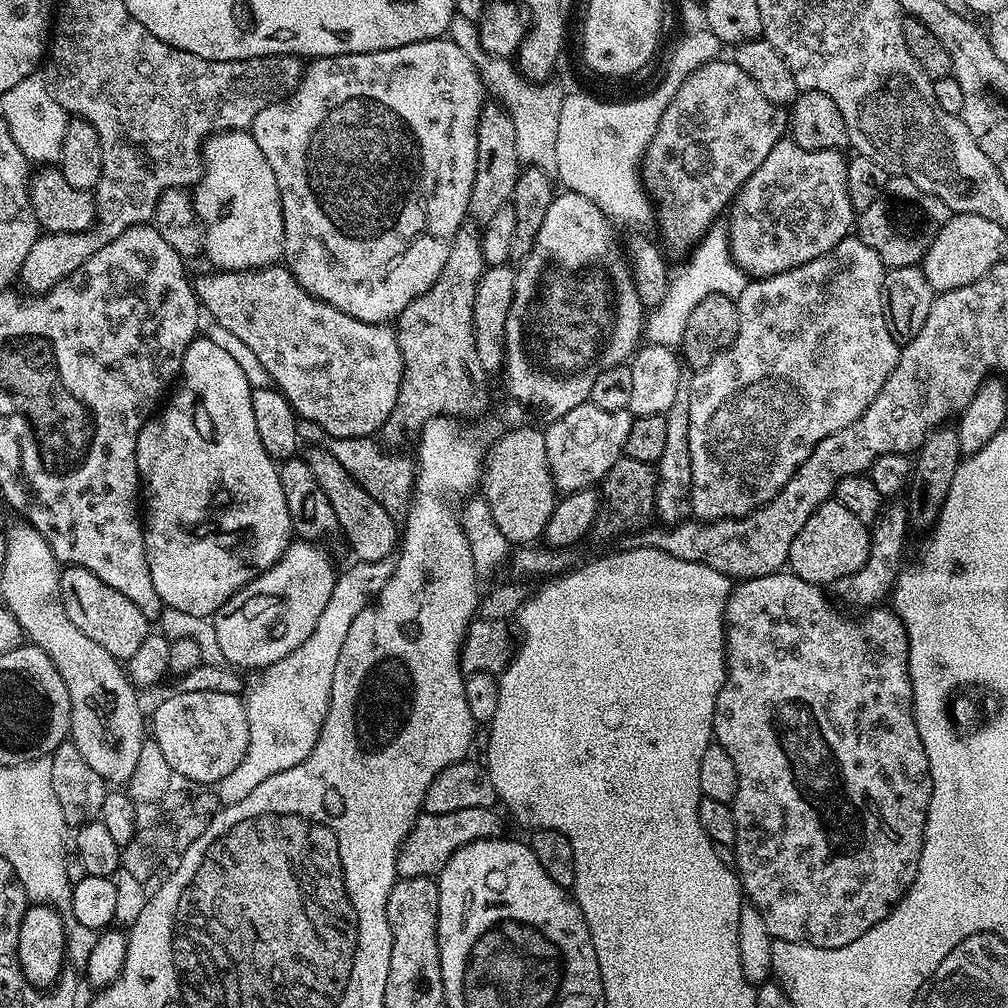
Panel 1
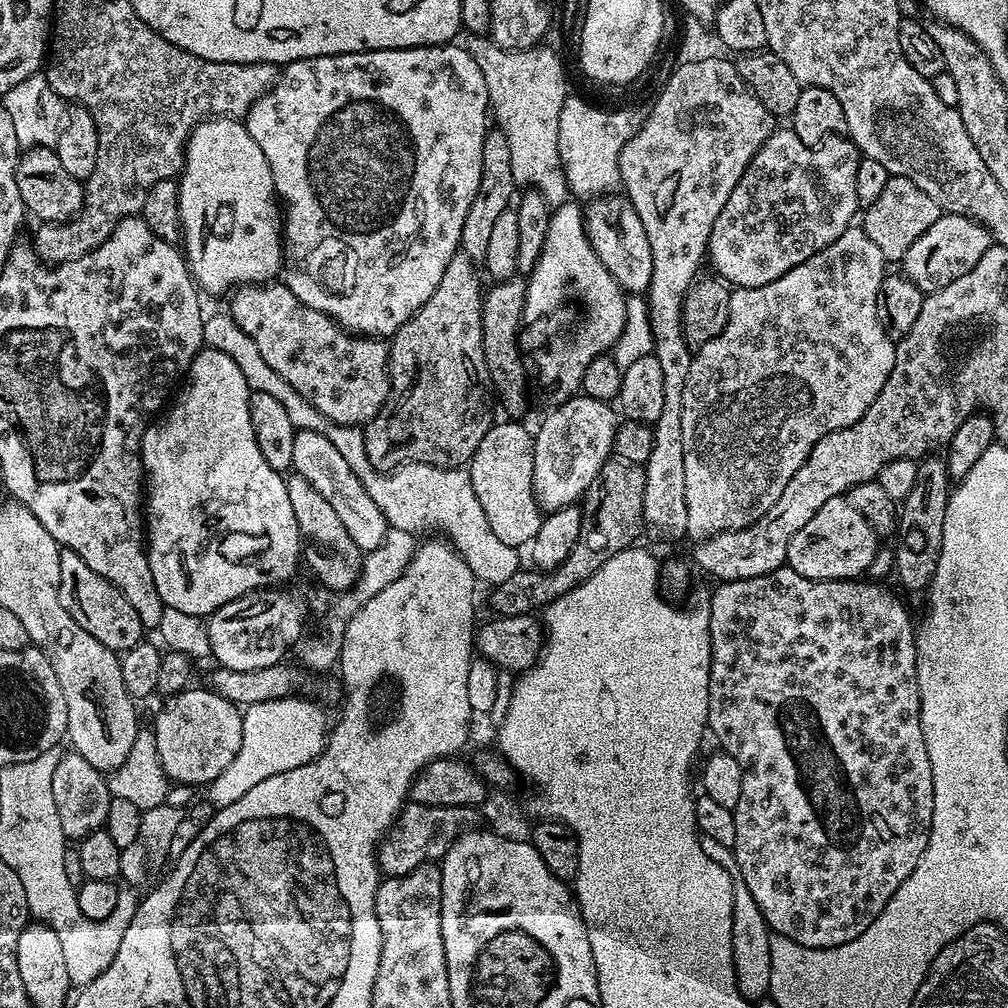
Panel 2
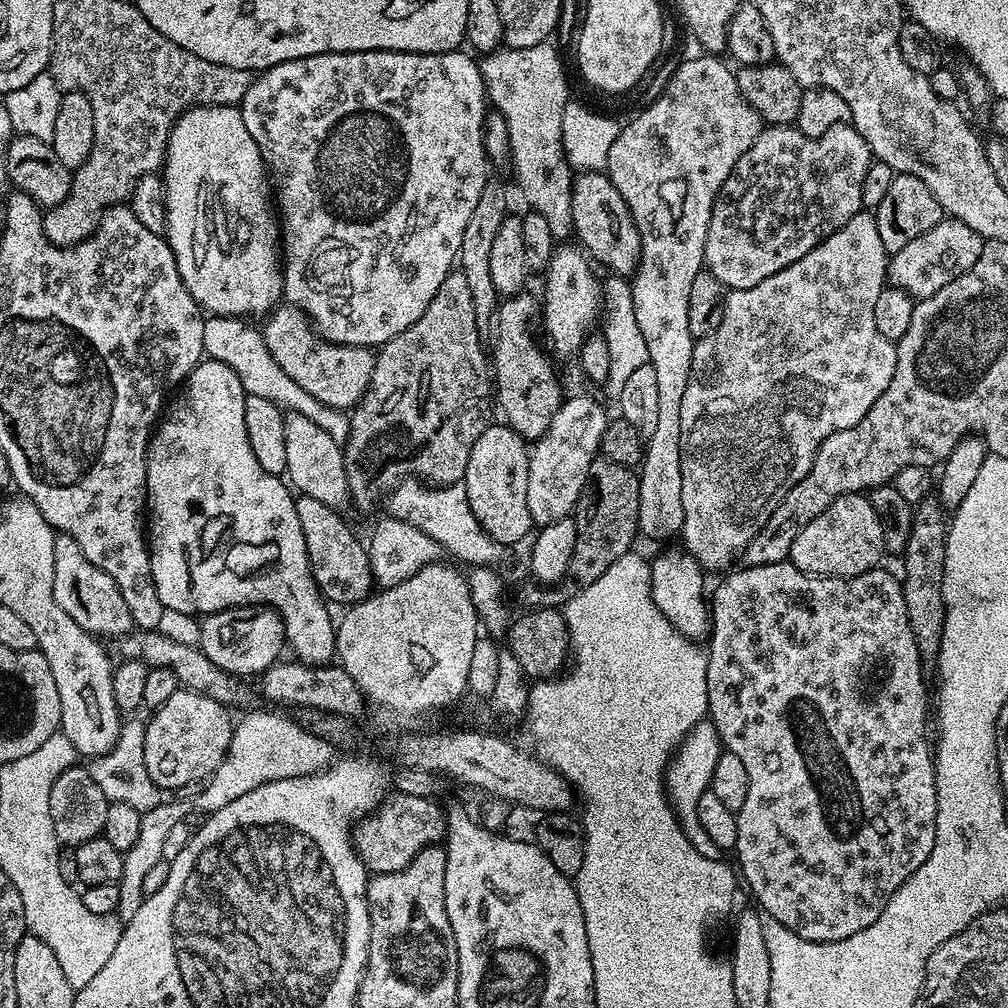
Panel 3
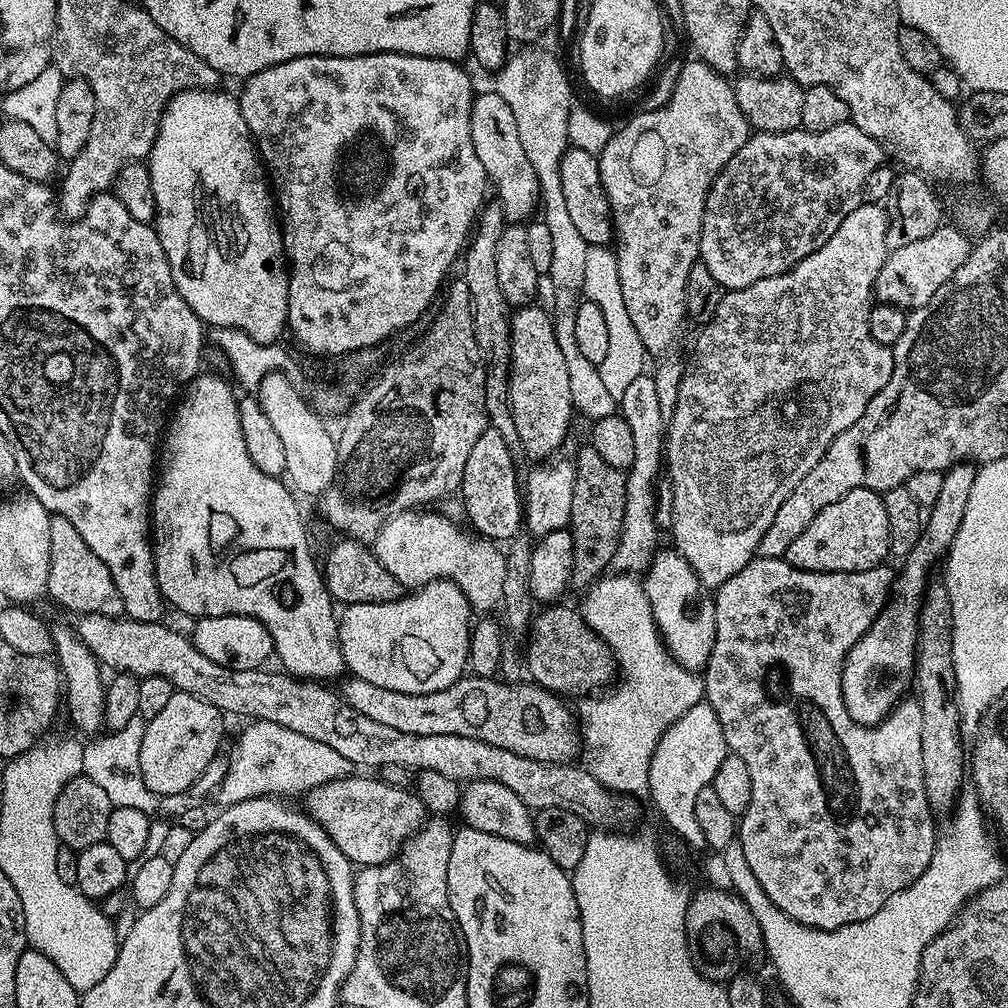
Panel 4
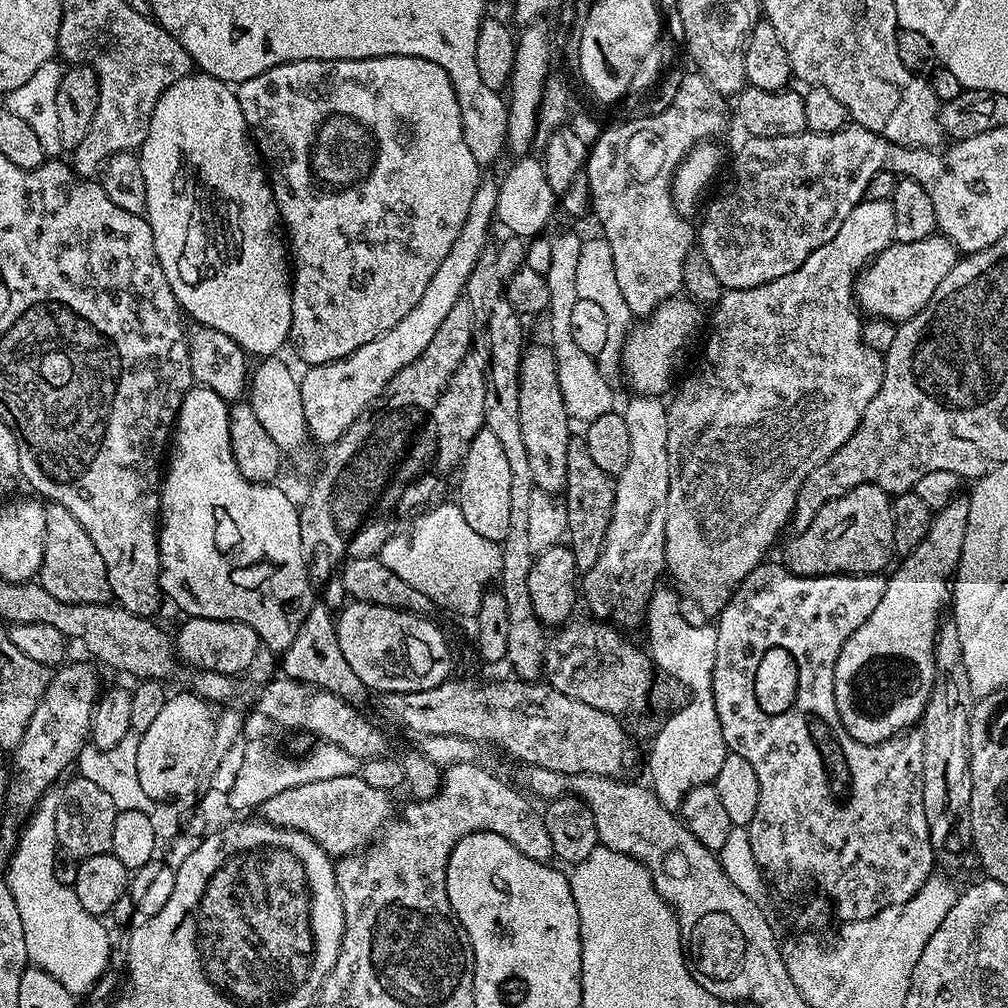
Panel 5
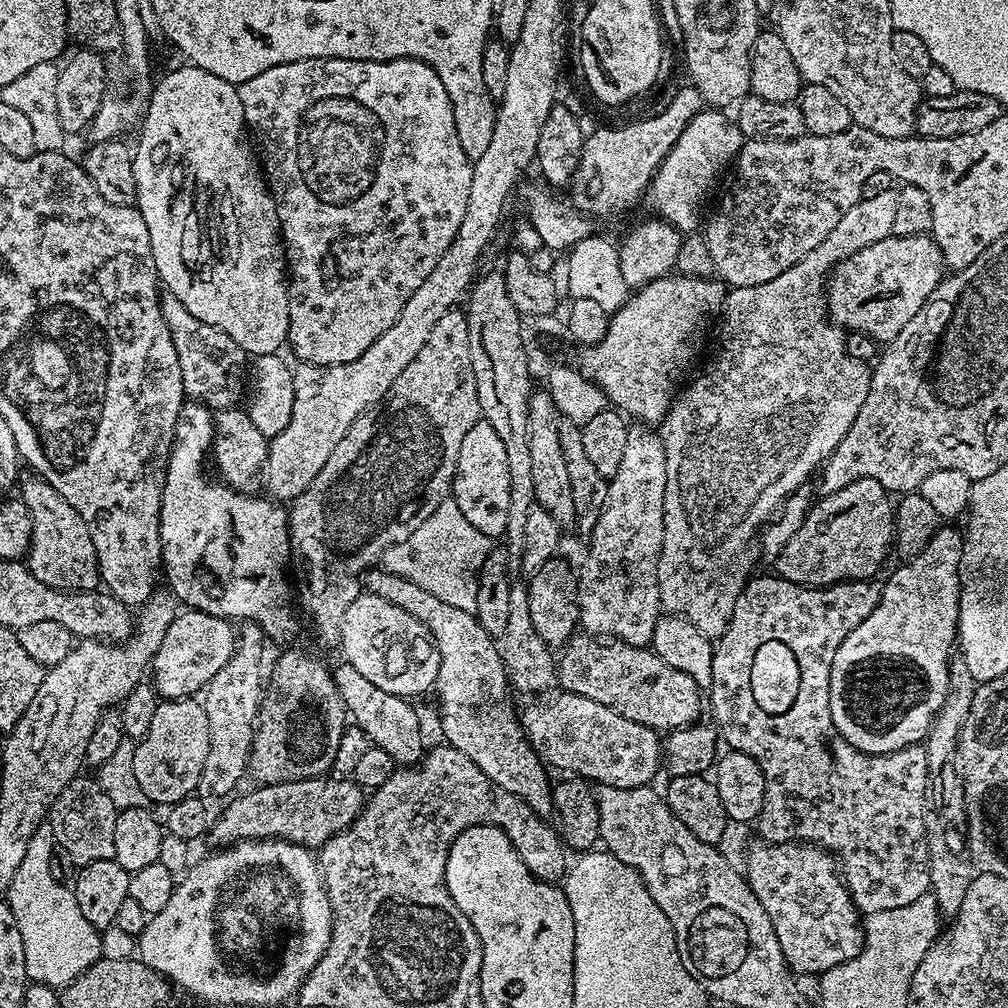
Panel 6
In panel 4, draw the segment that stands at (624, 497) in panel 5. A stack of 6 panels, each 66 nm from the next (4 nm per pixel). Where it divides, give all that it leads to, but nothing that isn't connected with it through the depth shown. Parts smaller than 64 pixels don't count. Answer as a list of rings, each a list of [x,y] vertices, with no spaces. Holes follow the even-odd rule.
[[[643,374],[634,379],[626,389],[626,394],[618,402],[618,414],[626,418],[630,431],[634,437],[634,462],[626,470],[628,481],[626,482],[626,514],[622,522],[622,534],[618,542],[618,550],[614,550],[611,571],[616,574],[640,574],[652,563],[652,558],[658,551],[656,544],[656,497],[657,485],[652,485],[652,480],[659,481],[662,476],[662,465],[666,460],[666,418],[662,414],[662,406],[658,406],[658,390],[654,387],[654,375]]]

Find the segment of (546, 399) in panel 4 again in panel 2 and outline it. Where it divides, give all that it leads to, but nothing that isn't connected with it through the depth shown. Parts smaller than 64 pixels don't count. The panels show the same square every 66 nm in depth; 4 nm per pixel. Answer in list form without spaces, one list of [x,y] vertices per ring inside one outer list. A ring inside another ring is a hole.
[[[517,274],[508,280],[502,280],[491,285],[493,288],[483,293],[482,296],[482,342],[484,343],[484,357],[488,373],[492,379],[492,386],[495,395],[504,403],[504,408],[508,412],[520,412],[524,408],[524,403],[528,400],[528,372],[524,369],[525,357],[520,351],[520,341],[518,333],[524,319],[524,299],[528,289],[527,279],[523,275]]]

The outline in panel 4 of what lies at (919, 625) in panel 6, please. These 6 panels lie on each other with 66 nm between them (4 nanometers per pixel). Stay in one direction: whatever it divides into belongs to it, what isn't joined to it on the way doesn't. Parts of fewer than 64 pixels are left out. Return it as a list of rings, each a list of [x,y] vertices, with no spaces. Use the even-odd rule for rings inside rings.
[[[965,462],[955,464],[944,473],[942,491],[938,494],[938,502],[934,502],[934,506],[927,509],[924,533],[922,538],[918,538],[918,546],[914,546],[914,550],[910,550],[910,554],[903,557],[901,564],[904,565],[901,566],[900,572],[898,568],[898,575],[894,580],[894,591],[888,604],[880,612],[880,617],[872,624],[865,636],[852,647],[846,658],[842,670],[842,698],[846,702],[846,710],[850,714],[850,718],[854,718],[854,722],[871,726],[888,719],[893,708],[900,703],[902,697],[907,693],[904,691],[907,690],[908,683],[909,686],[913,683],[916,675],[916,635],[918,634],[920,601],[924,598],[924,589],[930,583],[928,575],[931,574],[936,559],[938,559],[938,564],[941,557],[952,547],[954,534],[958,534],[958,526],[962,526],[962,517],[966,515],[966,502],[970,502],[970,486],[974,486],[976,469],[975,463]]]

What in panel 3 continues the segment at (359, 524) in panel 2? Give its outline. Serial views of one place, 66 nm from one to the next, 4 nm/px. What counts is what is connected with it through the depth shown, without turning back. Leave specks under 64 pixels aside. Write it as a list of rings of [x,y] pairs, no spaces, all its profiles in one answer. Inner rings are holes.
[[[291,413],[285,419],[285,426],[285,475],[291,487],[301,495],[326,502],[331,508],[343,509],[342,506],[350,502],[343,447],[326,430],[300,414]]]

